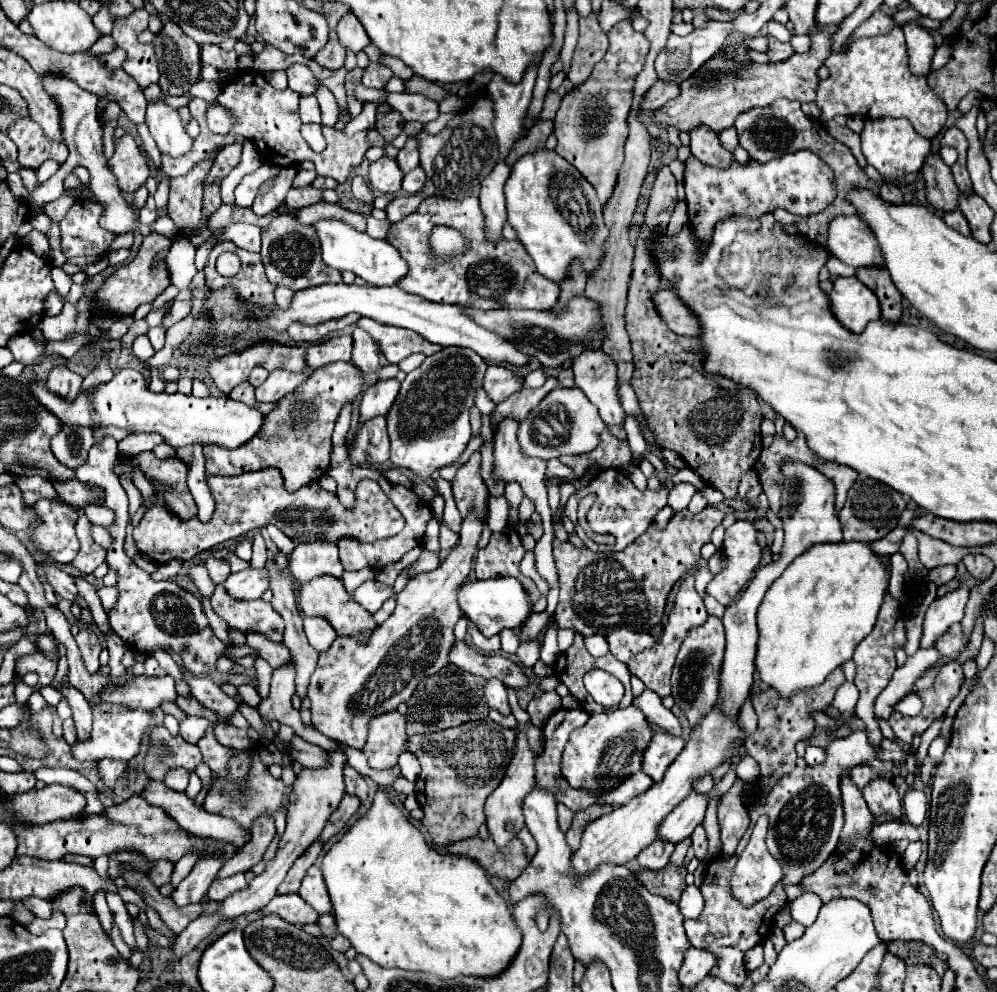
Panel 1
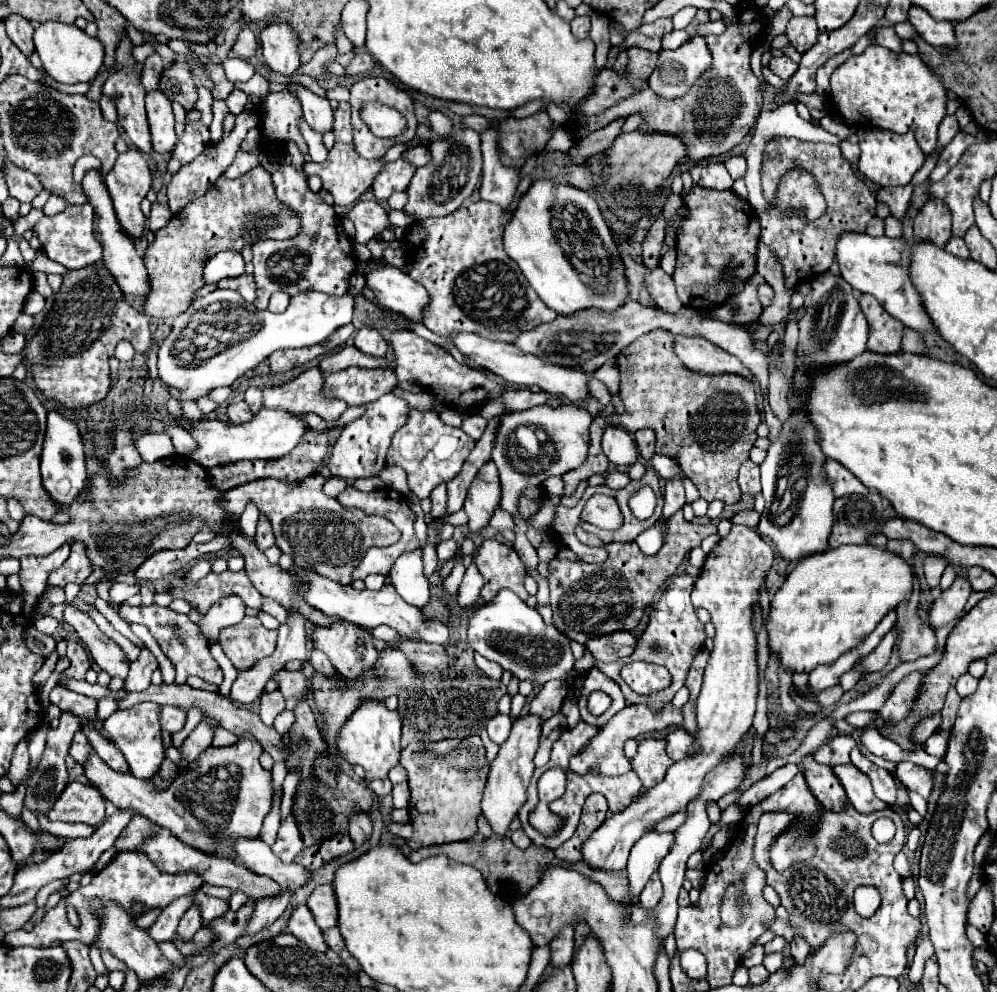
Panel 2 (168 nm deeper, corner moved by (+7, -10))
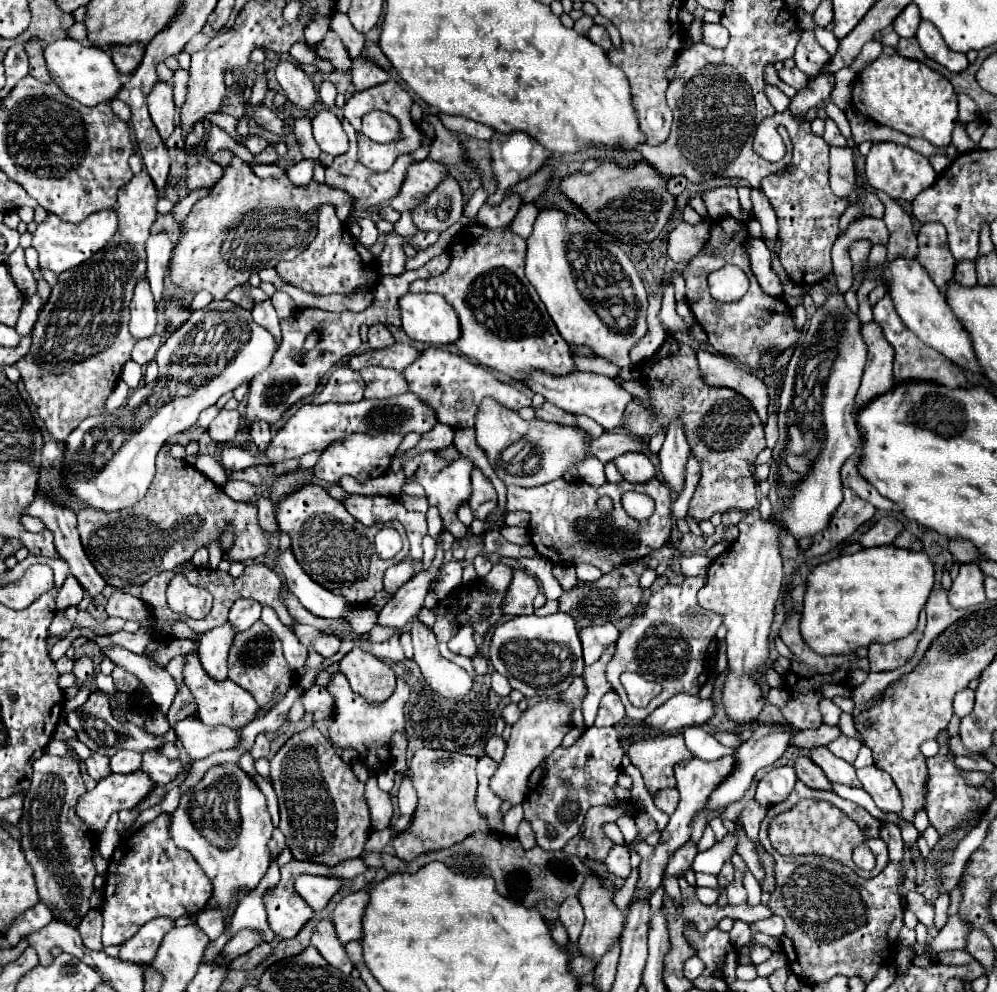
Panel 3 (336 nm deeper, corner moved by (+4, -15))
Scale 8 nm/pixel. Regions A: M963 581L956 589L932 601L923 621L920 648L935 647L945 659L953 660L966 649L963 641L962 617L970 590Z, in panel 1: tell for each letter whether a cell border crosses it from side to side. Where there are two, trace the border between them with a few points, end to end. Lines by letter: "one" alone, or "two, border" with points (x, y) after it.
A: two, border (960, 622), (955, 621), (935, 640), (933, 646)

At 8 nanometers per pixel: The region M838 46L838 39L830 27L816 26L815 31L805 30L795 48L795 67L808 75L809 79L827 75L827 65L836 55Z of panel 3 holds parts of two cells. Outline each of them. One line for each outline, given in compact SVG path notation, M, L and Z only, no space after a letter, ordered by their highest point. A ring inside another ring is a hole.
M815 27L815 36L818 39L818 43L823 46L826 51L828 51L828 54L830 54L831 57L836 55L837 48L839 46L838 39L836 39L836 36L834 36L834 32L829 28L823 28L823 27Z
M805 30L795 48L793 59L796 68L808 75L809 79L814 79L821 74L828 74L827 65L831 61L831 56L818 43L815 31Z

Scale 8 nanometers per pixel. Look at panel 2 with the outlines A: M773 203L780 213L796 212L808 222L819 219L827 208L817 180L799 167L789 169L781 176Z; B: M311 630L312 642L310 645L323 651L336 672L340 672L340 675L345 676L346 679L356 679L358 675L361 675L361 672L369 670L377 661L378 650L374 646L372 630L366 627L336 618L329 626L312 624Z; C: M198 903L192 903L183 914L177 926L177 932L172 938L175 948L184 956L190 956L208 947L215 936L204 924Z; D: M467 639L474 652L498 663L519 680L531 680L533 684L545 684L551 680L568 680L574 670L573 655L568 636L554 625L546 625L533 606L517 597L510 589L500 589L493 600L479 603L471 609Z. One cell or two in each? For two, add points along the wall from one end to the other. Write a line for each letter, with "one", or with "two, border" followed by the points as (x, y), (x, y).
A: one
B: one
C: two, border (203, 923), (186, 941), (175, 935)
D: one

